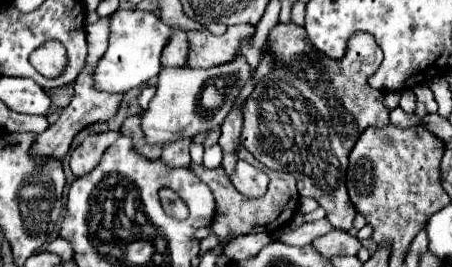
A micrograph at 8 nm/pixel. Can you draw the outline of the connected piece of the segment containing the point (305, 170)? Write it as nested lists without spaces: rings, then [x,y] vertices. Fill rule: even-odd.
[[[289,22],[289,24],[277,24],[269,30],[267,50],[273,56],[273,62],[277,64],[275,70],[259,80],[255,84],[255,90],[247,98],[247,104],[243,108],[243,128],[241,128],[241,144],[267,168],[289,172],[297,180],[297,188],[301,196],[315,198],[319,206],[327,212],[327,220],[333,228],[349,230],[355,218],[353,204],[349,202],[347,188],[345,188],[345,170],[347,170],[347,158],[357,142],[357,138],[369,128],[369,126],[385,126],[389,124],[389,110],[383,106],[383,92],[373,90],[367,84],[367,78],[377,70],[377,66],[383,60],[383,52],[373,40],[371,34],[359,34],[359,42],[353,44],[353,62],[333,62],[331,58],[325,58],[319,50],[313,50],[309,46],[309,40],[305,38],[305,28]]]

